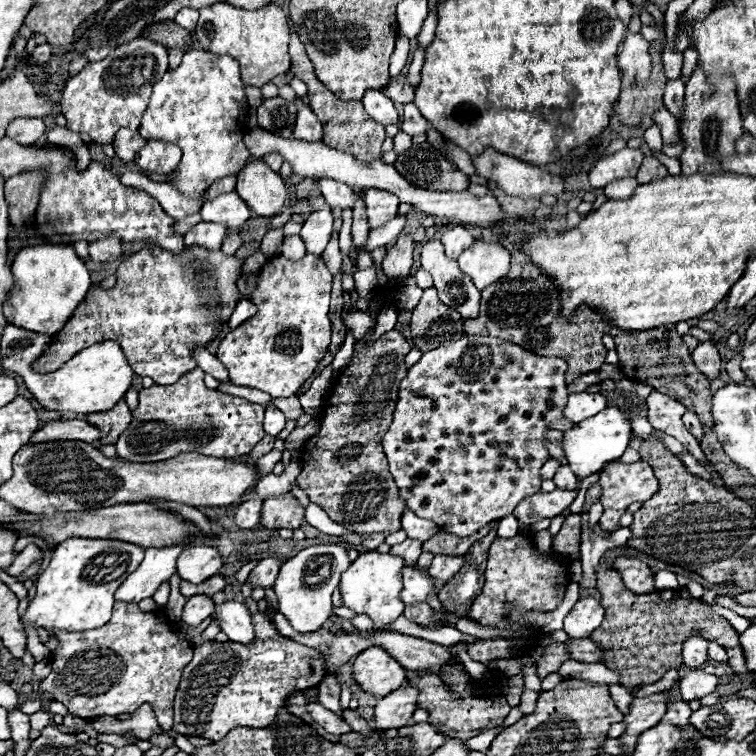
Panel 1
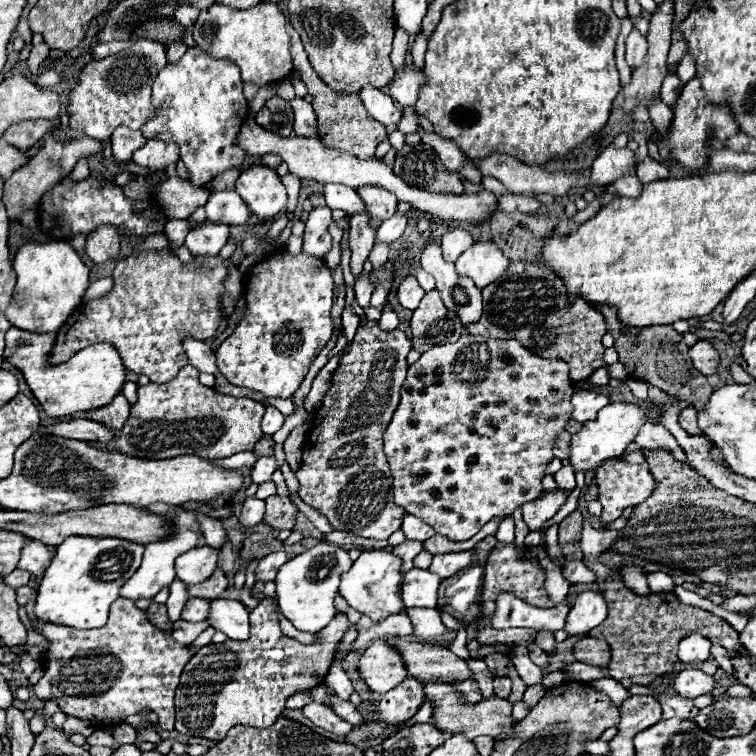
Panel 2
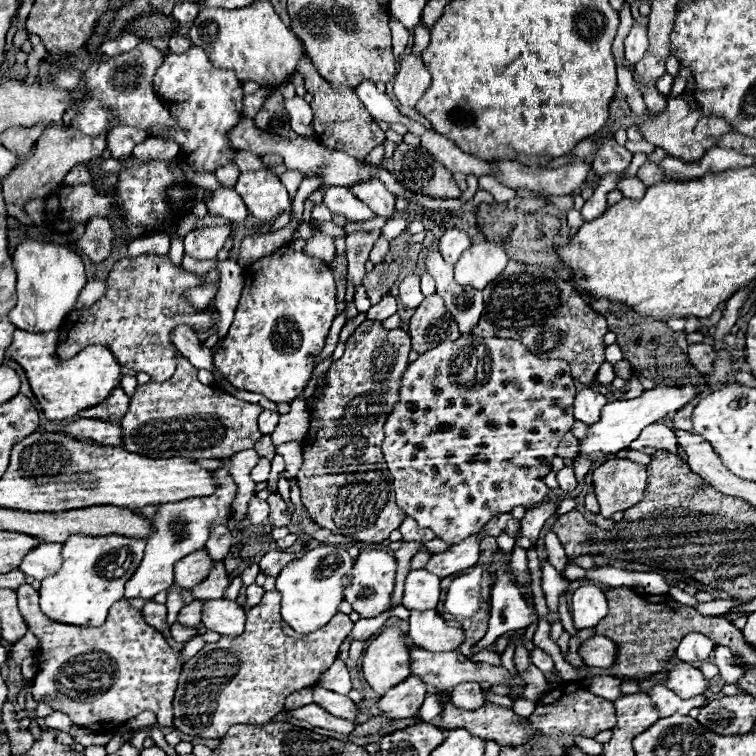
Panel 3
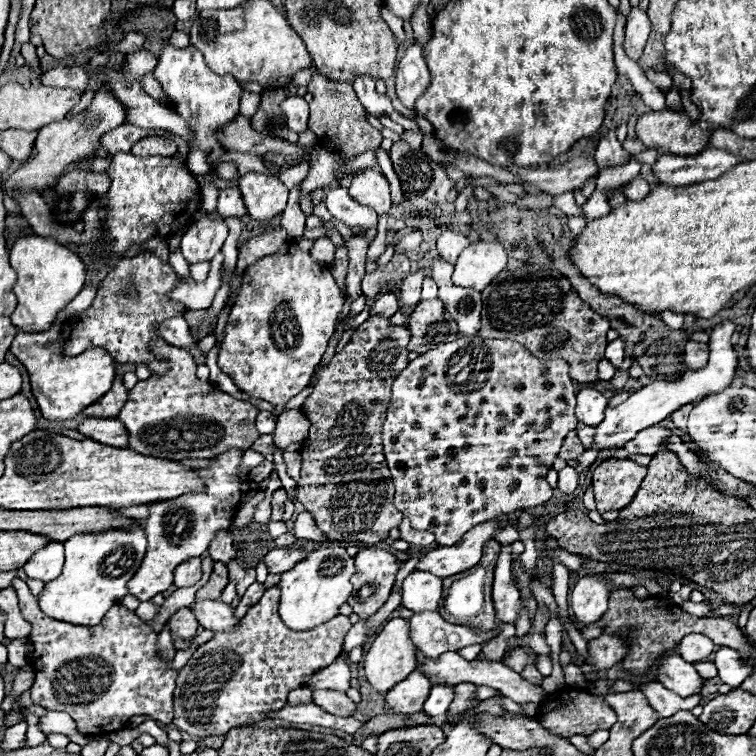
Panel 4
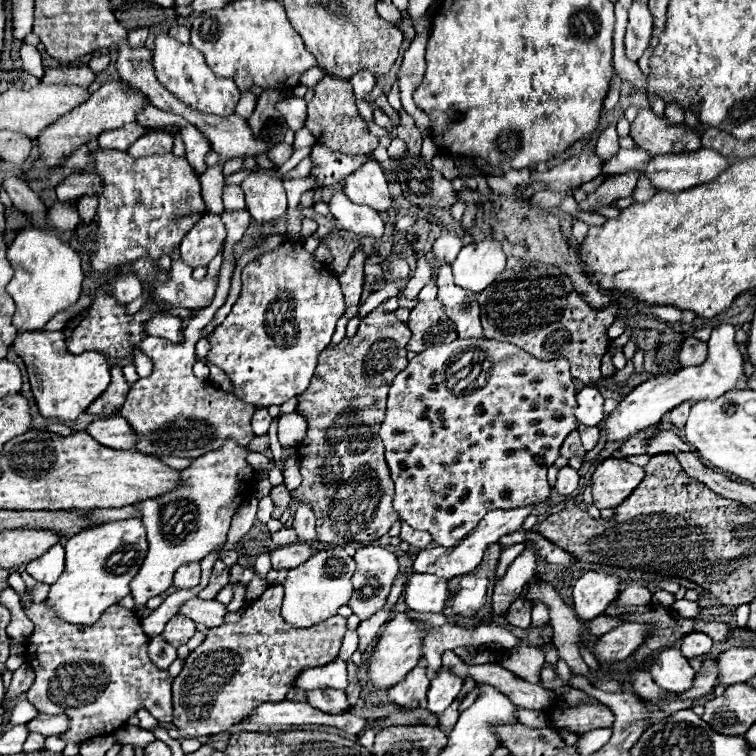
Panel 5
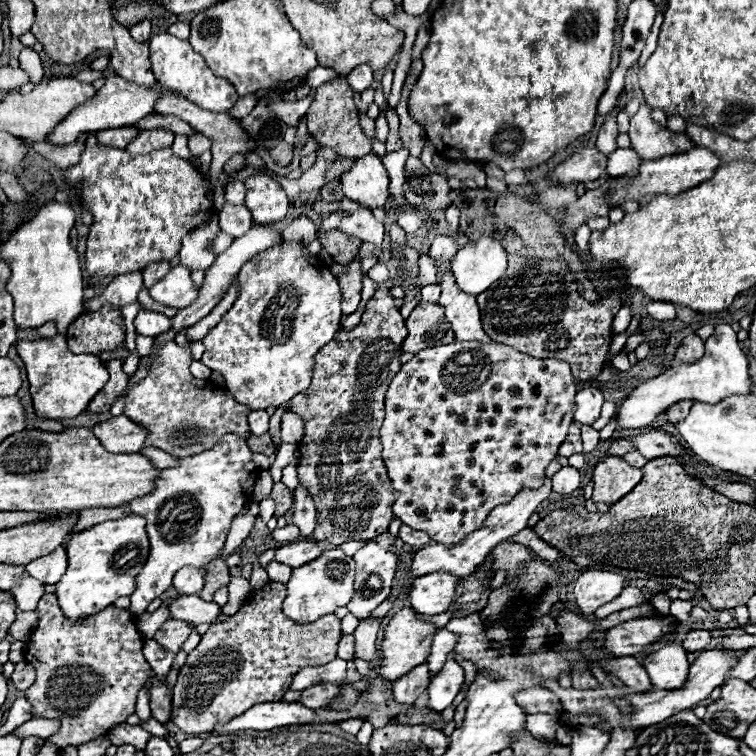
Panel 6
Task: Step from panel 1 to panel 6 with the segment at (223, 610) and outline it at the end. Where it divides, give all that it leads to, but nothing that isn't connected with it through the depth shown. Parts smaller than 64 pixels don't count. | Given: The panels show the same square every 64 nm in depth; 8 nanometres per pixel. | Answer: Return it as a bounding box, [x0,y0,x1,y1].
[170,594,222,626]

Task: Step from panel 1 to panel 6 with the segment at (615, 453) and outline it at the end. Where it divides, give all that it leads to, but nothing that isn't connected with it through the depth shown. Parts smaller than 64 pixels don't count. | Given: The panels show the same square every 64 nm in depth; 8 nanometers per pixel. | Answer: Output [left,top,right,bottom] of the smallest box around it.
[616,324,754,432]

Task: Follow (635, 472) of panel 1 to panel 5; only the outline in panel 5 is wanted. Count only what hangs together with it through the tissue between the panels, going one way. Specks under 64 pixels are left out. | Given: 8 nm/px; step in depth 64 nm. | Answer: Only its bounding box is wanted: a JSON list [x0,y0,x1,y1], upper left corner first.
[592,458,644,508]

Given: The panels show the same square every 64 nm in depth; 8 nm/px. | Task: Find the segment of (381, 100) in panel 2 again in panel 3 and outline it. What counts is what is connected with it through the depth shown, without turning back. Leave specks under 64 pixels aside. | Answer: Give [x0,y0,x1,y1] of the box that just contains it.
[356,82,426,136]

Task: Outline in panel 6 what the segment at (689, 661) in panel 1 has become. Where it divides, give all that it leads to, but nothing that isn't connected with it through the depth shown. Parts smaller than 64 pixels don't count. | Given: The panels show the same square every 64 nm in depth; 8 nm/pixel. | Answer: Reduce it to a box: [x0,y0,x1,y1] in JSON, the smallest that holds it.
[682,630,712,654]

